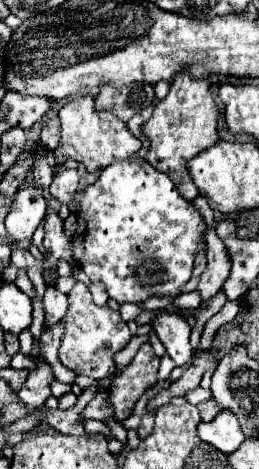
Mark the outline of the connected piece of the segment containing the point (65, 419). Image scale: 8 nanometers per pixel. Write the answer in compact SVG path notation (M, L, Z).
M88 387L84 389L84 393L78 397L76 405L72 409L54 409L54 411L48 411L44 415L44 421L50 423L56 431L62 431L62 433L72 433L72 435L83 435L85 433L84 425L82 425L82 409L88 405L88 401L92 399L94 395L94 389L96 387Z

